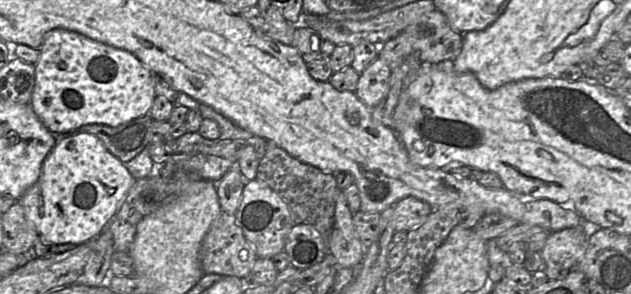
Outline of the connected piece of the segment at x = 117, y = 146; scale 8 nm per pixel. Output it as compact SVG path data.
M147 114L118 126L86 125L78 132L96 136L112 155L127 163L150 143L151 122L151 116Z

